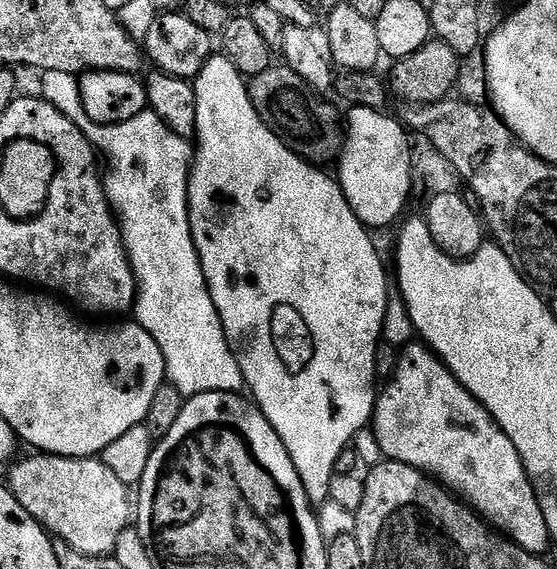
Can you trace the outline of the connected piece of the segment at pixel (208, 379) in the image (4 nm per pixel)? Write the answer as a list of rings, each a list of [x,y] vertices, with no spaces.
[[[52,70],[51,72],[41,73],[42,92],[40,91],[41,99],[46,100],[52,106],[56,106],[61,112],[77,128],[85,134],[95,149],[104,157],[104,164],[110,169],[105,169],[104,172],[104,187],[106,189],[106,198],[110,201],[111,209],[122,229],[122,240],[126,243],[126,252],[130,255],[130,265],[134,271],[134,279],[136,281],[136,303],[132,309],[133,315],[136,317],[136,323],[144,330],[148,330],[148,334],[152,334],[152,338],[156,338],[156,346],[160,346],[160,350],[164,354],[164,362],[166,363],[166,374],[169,383],[173,384],[176,390],[185,398],[191,396],[199,396],[205,392],[233,392],[241,393],[244,388],[242,371],[236,362],[236,358],[232,354],[232,350],[228,346],[225,335],[219,334],[222,332],[222,323],[220,322],[220,314],[216,310],[216,302],[212,302],[212,294],[208,290],[208,282],[204,278],[204,270],[200,266],[200,258],[198,251],[194,245],[192,238],[192,230],[190,229],[190,195],[188,194],[188,186],[190,185],[190,170],[194,162],[195,149],[192,147],[191,141],[183,140],[177,136],[172,129],[166,125],[156,113],[149,110],[136,114],[136,118],[125,120],[122,124],[98,124],[92,118],[88,118],[88,114],[82,105],[80,98],[80,90],[78,89],[78,76],[72,72],[64,70]]]

